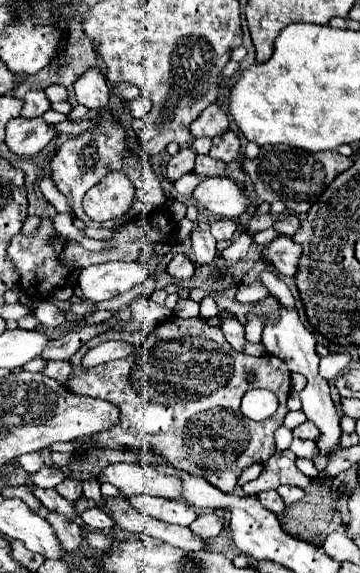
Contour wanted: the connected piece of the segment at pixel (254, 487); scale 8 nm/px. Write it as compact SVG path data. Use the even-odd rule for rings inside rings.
M277 450L265 464L263 474L243 484L245 494L259 494L263 490L277 490L283 484L307 488L311 484L311 478L307 478L297 466L295 466L295 454L291 450Z

